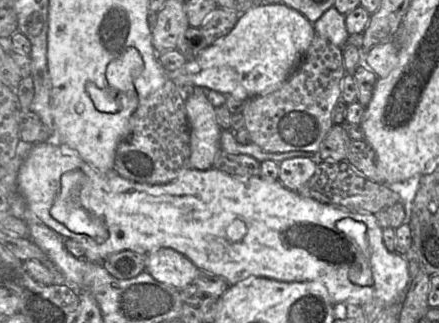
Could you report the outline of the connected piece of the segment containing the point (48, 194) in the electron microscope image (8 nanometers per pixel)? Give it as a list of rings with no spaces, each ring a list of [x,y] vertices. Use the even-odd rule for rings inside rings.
[[[50,141],[32,145],[27,157],[22,163],[18,178],[18,188],[28,207],[49,228],[63,238],[71,238],[79,242],[84,249],[84,258],[92,263],[101,263],[115,252],[131,250],[137,253],[149,254],[159,248],[172,248],[187,257],[198,269],[222,277],[232,286],[247,278],[264,277],[283,282],[317,282],[325,286],[334,304],[363,305],[371,300],[380,300],[386,306],[396,302],[407,290],[411,281],[408,262],[398,253],[391,253],[383,242],[383,229],[373,214],[357,213],[344,207],[320,203],[312,198],[285,188],[279,181],[266,181],[259,176],[233,176],[215,168],[184,170],[173,181],[162,185],[149,185],[122,178],[115,172],[101,173],[82,160],[73,150],[59,143]]]

